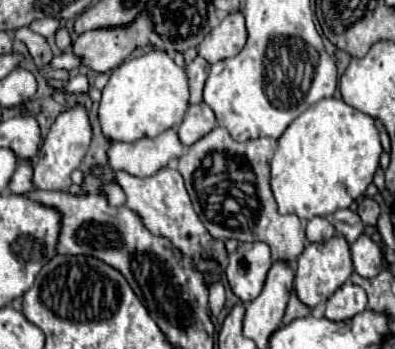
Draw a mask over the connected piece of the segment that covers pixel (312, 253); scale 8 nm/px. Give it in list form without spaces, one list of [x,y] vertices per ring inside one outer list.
[[[334,236],[326,242],[308,244],[296,260],[296,278],[294,278],[296,296],[308,308],[316,308],[318,304],[326,304],[326,300],[350,278],[352,270],[354,268],[352,268],[352,260],[350,260],[350,246],[344,238]]]

